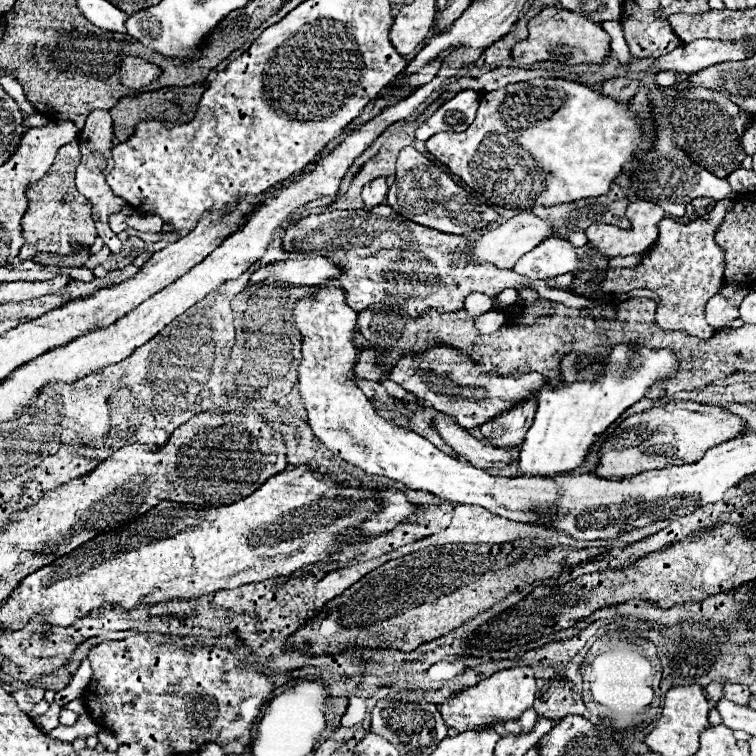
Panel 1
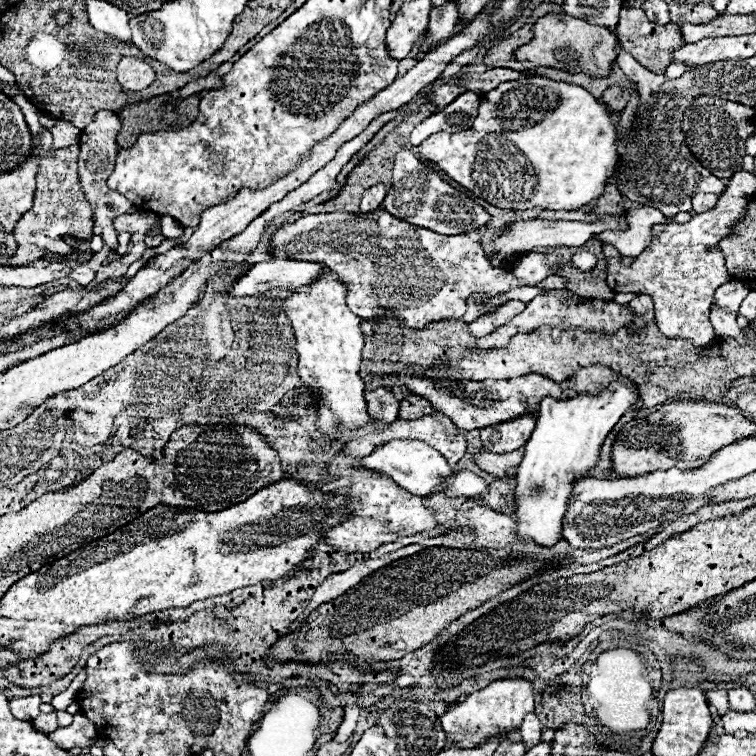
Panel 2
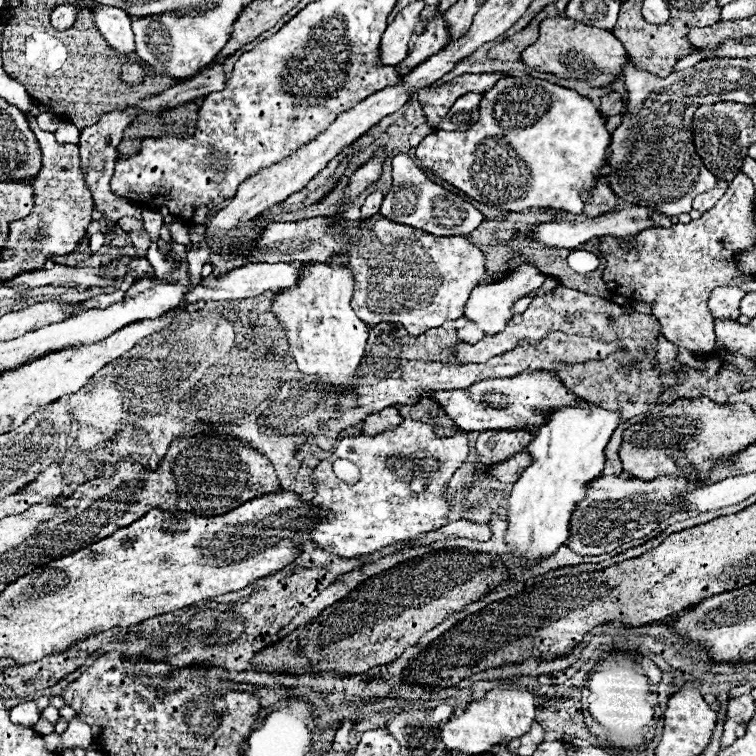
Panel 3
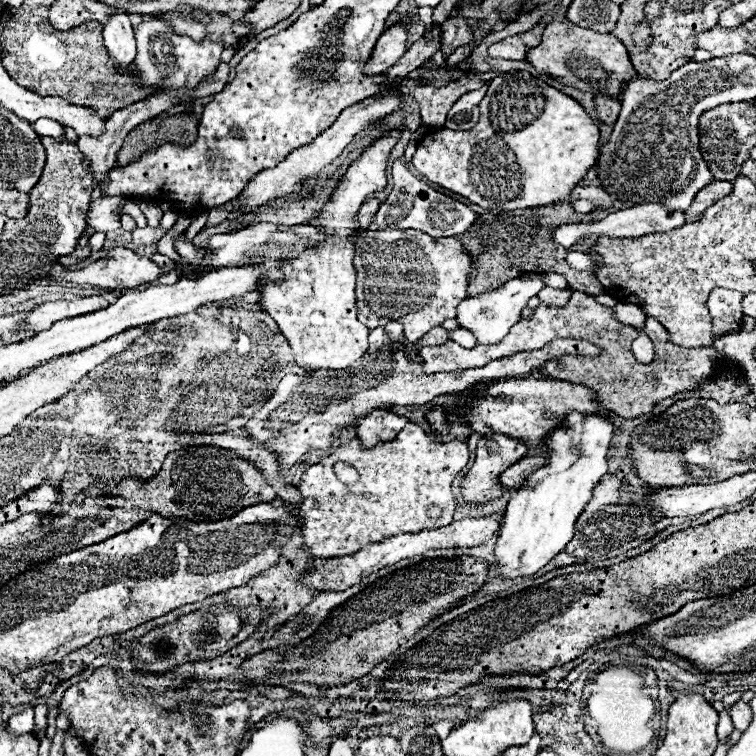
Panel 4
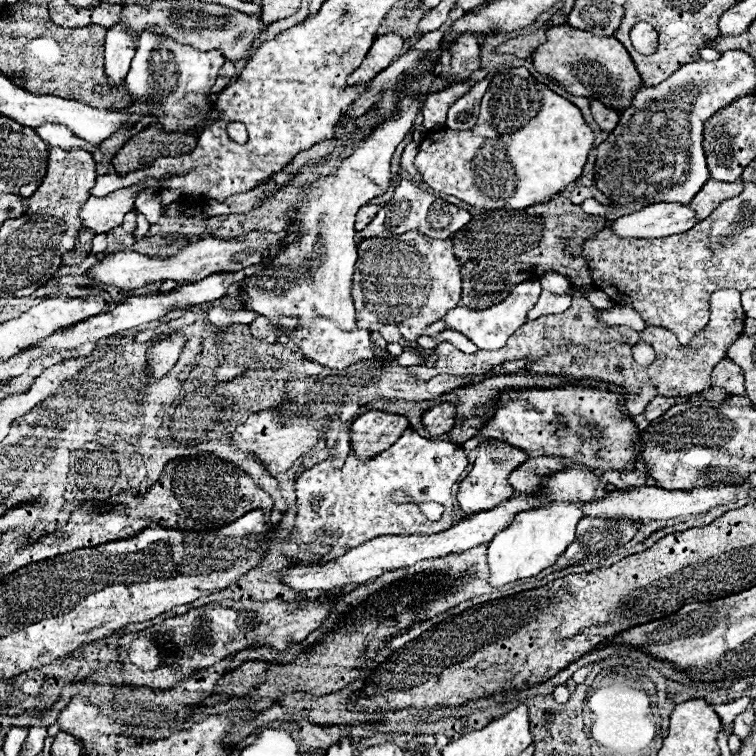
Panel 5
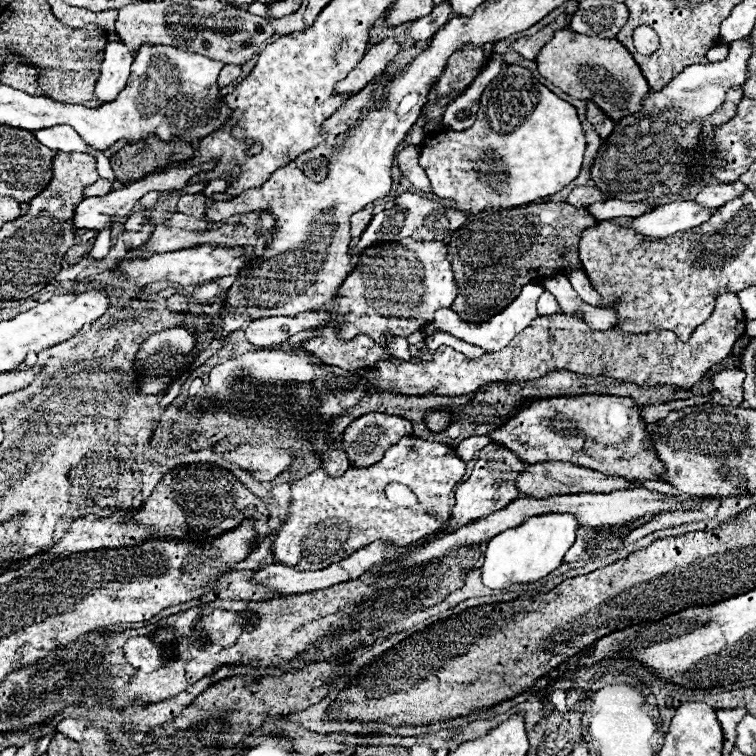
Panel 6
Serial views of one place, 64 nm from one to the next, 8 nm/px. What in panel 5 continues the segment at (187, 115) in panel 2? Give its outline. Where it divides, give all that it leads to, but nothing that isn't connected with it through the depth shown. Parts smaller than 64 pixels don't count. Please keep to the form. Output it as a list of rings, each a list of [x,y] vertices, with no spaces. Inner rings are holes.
[[[158,124],[144,128],[132,136],[112,158],[116,174],[134,172],[138,168],[150,168],[158,156],[182,156],[194,150],[196,136],[180,132],[164,132]]]

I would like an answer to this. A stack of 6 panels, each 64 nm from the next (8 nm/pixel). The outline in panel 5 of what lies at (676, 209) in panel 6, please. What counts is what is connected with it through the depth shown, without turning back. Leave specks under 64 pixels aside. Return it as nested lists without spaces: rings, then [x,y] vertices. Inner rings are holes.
[[[652,204],[632,214],[622,214],[610,222],[612,230],[622,238],[662,238],[676,232],[686,232],[698,224],[694,210],[688,204]]]

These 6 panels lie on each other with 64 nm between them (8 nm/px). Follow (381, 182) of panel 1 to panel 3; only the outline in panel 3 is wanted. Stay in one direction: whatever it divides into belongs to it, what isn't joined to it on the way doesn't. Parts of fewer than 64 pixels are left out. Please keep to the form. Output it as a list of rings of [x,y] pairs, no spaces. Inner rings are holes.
[[[374,192],[374,194],[370,194],[370,196],[364,200],[360,220],[368,220],[370,216],[378,214],[378,208],[380,208],[380,204],[382,204],[382,198],[384,198],[384,196],[382,196],[382,192]]]

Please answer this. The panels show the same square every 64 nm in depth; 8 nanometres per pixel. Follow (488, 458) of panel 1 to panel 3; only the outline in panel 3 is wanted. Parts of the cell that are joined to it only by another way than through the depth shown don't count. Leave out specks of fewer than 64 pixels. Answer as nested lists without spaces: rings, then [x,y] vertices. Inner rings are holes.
[[[522,452],[522,454],[508,458],[504,464],[494,466],[490,470],[490,474],[504,484],[514,484],[514,480],[518,480],[518,476],[522,474],[522,468],[526,468],[526,464],[530,464],[530,456],[528,456],[528,452]]]

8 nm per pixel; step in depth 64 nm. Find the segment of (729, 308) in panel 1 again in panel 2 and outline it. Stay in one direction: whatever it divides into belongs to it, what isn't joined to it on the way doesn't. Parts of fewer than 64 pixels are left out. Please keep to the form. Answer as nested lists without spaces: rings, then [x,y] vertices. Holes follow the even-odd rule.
[[[712,306],[710,310],[710,322],[714,326],[714,332],[718,338],[732,338],[738,340],[738,344],[746,344],[746,336],[744,336],[744,328],[740,328],[735,321],[735,314],[727,310],[720,310],[716,306]]]

